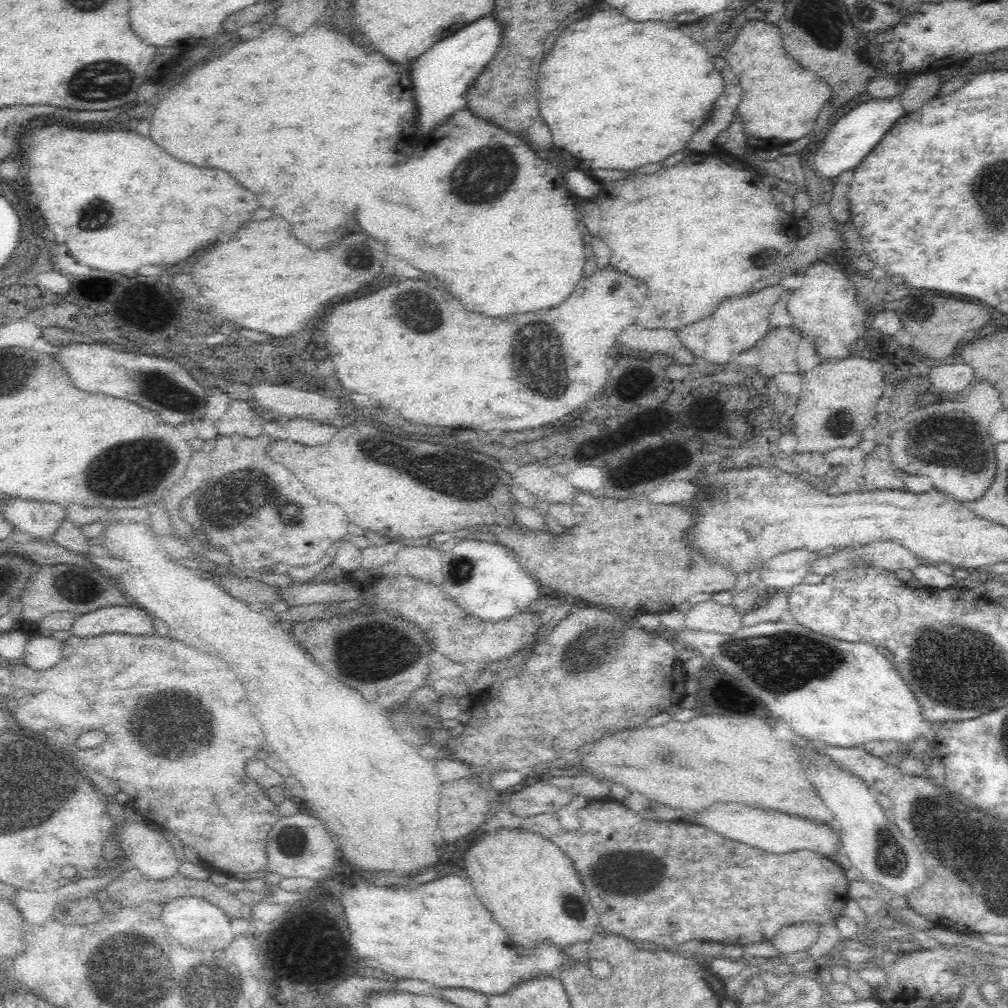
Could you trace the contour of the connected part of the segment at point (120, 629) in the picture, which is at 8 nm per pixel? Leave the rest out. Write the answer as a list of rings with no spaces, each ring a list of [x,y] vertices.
[[[105,606],[74,618],[70,636],[84,638],[105,634],[154,634],[154,618],[134,606]]]

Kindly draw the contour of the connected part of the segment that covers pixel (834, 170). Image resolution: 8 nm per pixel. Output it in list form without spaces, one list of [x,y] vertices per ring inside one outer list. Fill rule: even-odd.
[[[898,83],[896,94],[892,94],[890,98],[868,99],[840,117],[831,126],[832,129],[828,129],[828,134],[822,138],[818,148],[814,148],[814,158],[810,158],[810,164],[816,174],[834,180],[839,174],[856,168],[894,126],[894,122],[904,114],[902,91],[903,86]]]

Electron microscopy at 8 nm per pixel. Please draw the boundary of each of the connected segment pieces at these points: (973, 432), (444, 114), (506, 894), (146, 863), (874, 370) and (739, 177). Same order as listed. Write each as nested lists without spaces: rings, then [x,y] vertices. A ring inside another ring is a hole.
[[[959,410],[952,411],[952,414],[948,414],[948,412],[938,412],[937,414],[930,414],[929,416],[923,418],[916,418],[913,422],[908,422],[908,424],[904,424],[902,428],[899,430],[890,430],[888,435],[890,435],[890,442],[887,443],[887,447],[891,456],[891,462],[893,467],[898,471],[902,471],[902,475],[910,475],[914,477],[928,477],[930,479],[930,485],[932,488],[942,492],[943,494],[949,495],[952,498],[955,498],[957,501],[972,501],[976,500],[976,498],[980,498],[984,492],[986,492],[986,488],[989,488],[992,480],[994,480],[994,476],[996,473],[996,457],[994,454],[994,446],[995,442],[992,440],[991,436],[988,434],[989,430],[986,427],[982,427],[980,424],[977,424],[966,412],[962,412]]]
[[[492,14],[464,26],[444,40],[436,42],[432,48],[412,60],[410,78],[414,82],[414,100],[418,104],[418,136],[426,136],[440,122],[450,118],[456,110],[468,108],[467,92],[478,80],[498,50],[502,42],[502,24],[494,20]]]
[[[510,821],[492,836],[480,836],[474,846],[468,848],[466,856],[468,880],[486,906],[494,920],[504,928],[508,938],[522,948],[532,948],[542,940],[550,940],[556,946],[570,946],[576,942],[588,942],[599,935],[599,920],[591,905],[573,863],[566,854],[551,844],[550,840],[524,829],[515,828]]]
[[[128,822],[128,824],[120,826],[120,830],[116,834],[116,841],[118,844],[114,855],[128,860],[128,862],[132,863],[133,868],[140,870],[140,873],[151,880],[174,878],[180,872],[182,862],[178,862],[178,860],[184,860],[184,858],[176,858],[172,845],[159,831],[146,828],[144,824]]]
[[[842,358],[832,364],[820,364],[814,370],[808,370],[802,374],[802,390],[798,396],[802,402],[798,402],[798,418],[794,418],[794,430],[798,430],[798,450],[832,450],[834,446],[854,446],[859,442],[861,433],[868,424],[874,424],[878,415],[876,406],[872,410],[864,410],[858,404],[876,404],[884,388],[884,372],[882,366],[874,360],[866,358]]]
[[[692,154],[692,156],[686,155],[684,158],[686,158],[684,162],[678,162],[674,168],[662,168],[654,176],[638,174],[638,176],[631,175],[620,180],[604,181],[598,196],[592,198],[592,200],[598,202],[598,206],[600,206],[602,211],[600,238],[612,250],[612,268],[642,280],[648,286],[648,290],[650,290],[648,300],[638,310],[638,318],[636,318],[636,324],[640,324],[644,328],[650,328],[650,330],[654,330],[654,328],[676,330],[685,327],[686,322],[696,322],[698,318],[710,316],[718,308],[718,304],[722,300],[726,300],[730,296],[736,296],[736,294],[744,294],[744,292],[748,292],[754,286],[754,282],[758,280],[758,274],[752,274],[752,266],[754,266],[752,260],[754,260],[756,252],[766,250],[766,248],[774,248],[776,252],[792,254],[790,248],[795,248],[796,241],[800,238],[798,237],[798,226],[796,226],[794,215],[786,213],[776,206],[777,201],[775,198],[772,198],[772,188],[766,186],[765,182],[762,182],[760,173],[751,166],[729,154]],[[736,274],[742,276],[742,280],[746,280],[746,282],[736,282]]]

